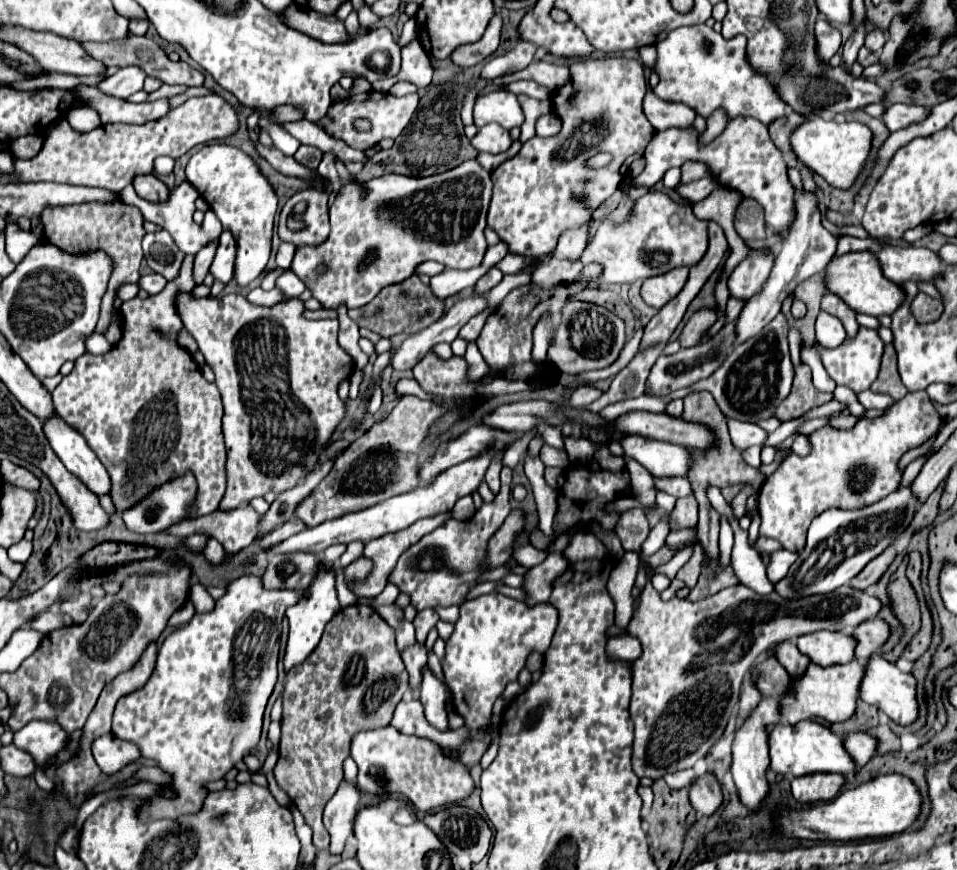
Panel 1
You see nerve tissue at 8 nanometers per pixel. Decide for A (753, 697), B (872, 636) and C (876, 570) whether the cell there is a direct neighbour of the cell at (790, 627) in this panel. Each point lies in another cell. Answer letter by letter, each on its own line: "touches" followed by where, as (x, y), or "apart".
A: touches (741, 690)
B: touches (860, 623)
C: touches (855, 588)

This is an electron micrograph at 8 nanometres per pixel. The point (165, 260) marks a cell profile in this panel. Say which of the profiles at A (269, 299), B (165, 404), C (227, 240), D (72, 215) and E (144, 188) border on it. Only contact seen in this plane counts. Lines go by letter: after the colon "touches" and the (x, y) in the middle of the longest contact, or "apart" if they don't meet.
A: apart
B: touches (179, 270)
C: apart
D: touches (141, 245)
E: apart

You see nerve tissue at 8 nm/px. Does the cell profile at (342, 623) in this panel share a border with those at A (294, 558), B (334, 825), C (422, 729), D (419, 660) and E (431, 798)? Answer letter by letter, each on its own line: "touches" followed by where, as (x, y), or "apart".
A: apart
B: touches (322, 815)
C: touches (394, 709)
D: touches (408, 678)
E: touches (360, 731)

